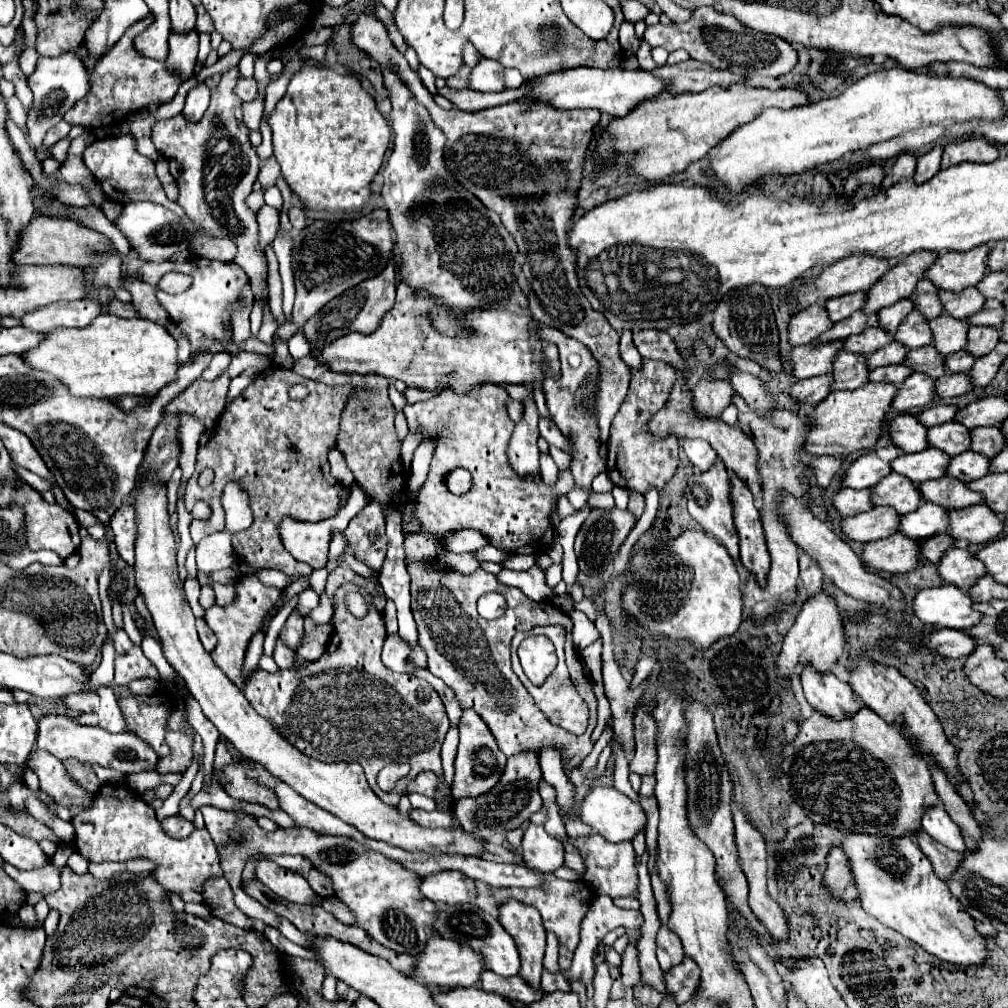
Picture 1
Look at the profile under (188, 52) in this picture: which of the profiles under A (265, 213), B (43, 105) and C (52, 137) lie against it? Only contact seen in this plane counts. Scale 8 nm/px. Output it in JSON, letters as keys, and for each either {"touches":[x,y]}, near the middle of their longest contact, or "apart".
{"A":"apart","B":{"touches":[86,93]},"C":{"touches":[67,121]}}

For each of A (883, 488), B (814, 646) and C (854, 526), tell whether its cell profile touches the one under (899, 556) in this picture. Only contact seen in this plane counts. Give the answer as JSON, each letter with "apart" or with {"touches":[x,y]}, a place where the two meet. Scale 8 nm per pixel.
{"A":"apart","B":"apart","C":{"touches":[881,538]}}

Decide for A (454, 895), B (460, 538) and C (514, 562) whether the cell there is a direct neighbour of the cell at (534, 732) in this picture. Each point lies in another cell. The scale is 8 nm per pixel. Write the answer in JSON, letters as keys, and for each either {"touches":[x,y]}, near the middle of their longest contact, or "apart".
{"A":"apart","B":{"touches":[464,529]},"C":{"touches":[523,554]}}

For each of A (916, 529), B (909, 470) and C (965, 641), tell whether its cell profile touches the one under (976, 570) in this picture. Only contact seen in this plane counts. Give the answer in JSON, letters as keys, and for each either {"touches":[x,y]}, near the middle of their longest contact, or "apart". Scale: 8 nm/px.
{"A":"apart","B":"apart","C":"apart"}

